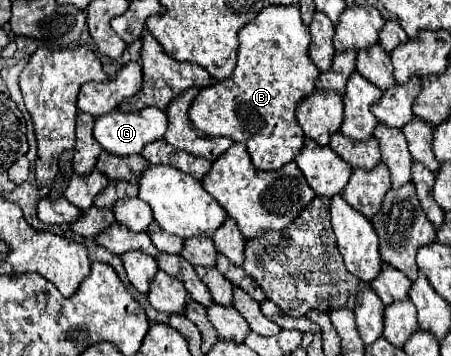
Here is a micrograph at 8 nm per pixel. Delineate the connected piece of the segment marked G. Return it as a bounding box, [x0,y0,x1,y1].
[94,108,168,156]

